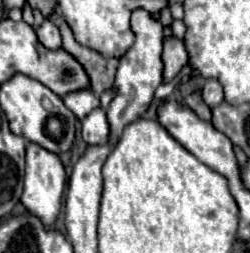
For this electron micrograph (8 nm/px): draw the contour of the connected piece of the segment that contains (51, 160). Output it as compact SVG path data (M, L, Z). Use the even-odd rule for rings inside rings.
M29 142L29 144L27 144L25 190L23 190L21 202L25 204L25 208L27 208L31 214L35 214L35 216L41 218L41 222L45 224L45 228L51 228L53 222L55 222L55 218L57 218L57 214L59 214L65 180L67 180L67 176L65 176L65 168L63 168L63 162L61 162L59 154L49 152L49 150L45 150L43 146Z

